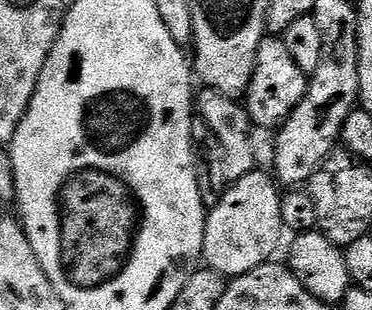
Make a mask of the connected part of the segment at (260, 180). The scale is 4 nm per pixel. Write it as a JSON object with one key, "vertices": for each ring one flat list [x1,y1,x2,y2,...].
{"vertices":[[255,169,239,181,228,184,214,207,205,217,205,236,201,257,210,271,226,277,251,273,259,265,270,262,281,243,282,192,268,170]]}

